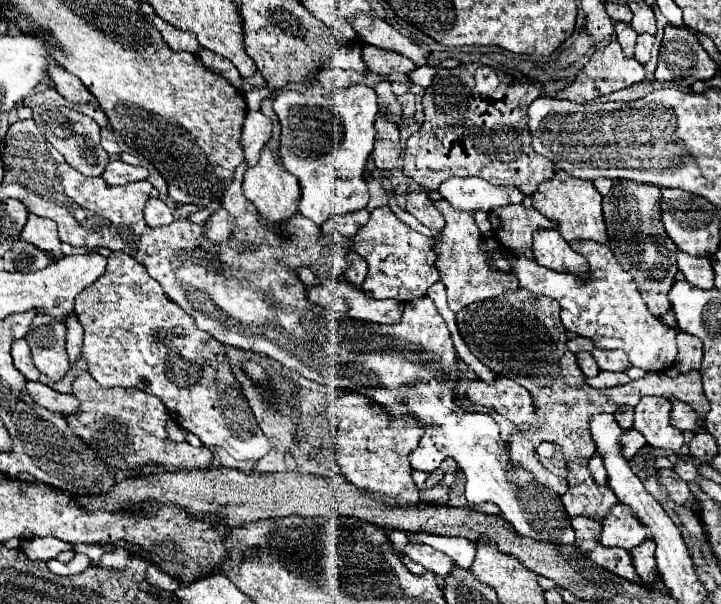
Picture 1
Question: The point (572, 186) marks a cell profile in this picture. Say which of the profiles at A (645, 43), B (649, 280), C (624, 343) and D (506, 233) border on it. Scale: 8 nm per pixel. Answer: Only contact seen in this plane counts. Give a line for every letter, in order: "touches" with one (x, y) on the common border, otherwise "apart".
A: apart
B: touches (604, 221)
C: touches (590, 239)
D: touches (544, 216)

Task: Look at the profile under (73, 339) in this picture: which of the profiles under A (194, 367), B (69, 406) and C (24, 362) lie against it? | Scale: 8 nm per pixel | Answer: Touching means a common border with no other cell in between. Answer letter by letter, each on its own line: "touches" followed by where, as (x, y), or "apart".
A: touches (83, 331)
B: apart
C: apart

